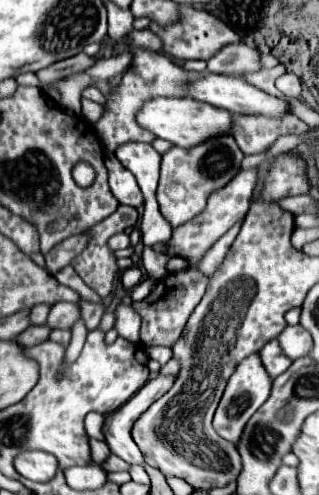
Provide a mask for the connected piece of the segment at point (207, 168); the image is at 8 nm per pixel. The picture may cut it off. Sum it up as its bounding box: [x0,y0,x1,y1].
[156,136,244,226]

